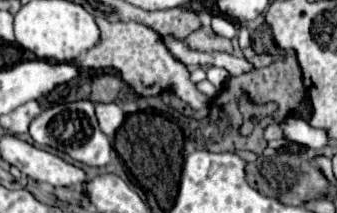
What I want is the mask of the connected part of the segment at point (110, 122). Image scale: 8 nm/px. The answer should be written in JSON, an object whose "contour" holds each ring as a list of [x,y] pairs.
{"contour":[[[95,103],[95,115],[99,119],[99,127],[101,131],[113,139],[115,131],[121,127],[125,113],[121,111],[121,107],[117,103]]]}

